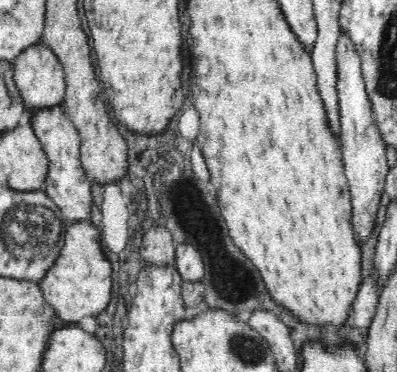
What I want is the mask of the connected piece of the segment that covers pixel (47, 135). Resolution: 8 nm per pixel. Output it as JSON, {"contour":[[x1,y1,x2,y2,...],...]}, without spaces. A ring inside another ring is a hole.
{"contour":[[62,105,39,113,29,114,26,111,28,121,32,123,33,132,43,146,43,151,49,160,49,171,43,190,53,199,66,223,78,223,89,221,93,195,91,194,91,181,80,160,81,138,75,124,69,119]]}

